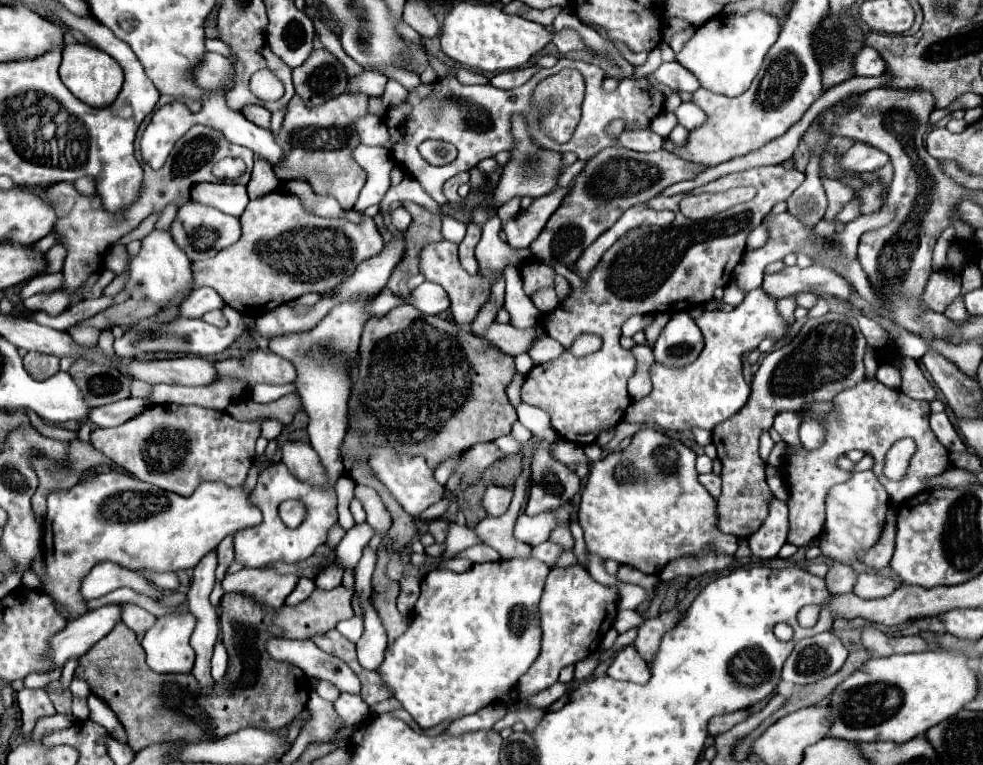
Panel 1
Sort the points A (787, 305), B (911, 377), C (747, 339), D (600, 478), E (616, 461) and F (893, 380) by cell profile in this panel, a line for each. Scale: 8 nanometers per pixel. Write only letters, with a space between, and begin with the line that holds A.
A
B
C
D E
F

